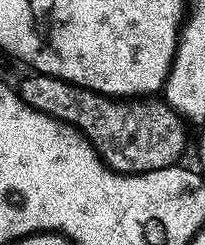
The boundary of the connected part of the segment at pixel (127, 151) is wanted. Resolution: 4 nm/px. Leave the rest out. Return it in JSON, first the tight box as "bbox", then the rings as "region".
{"bbox":[19,72,187,174],"region":[[[36,72],[26,73],[19,86],[22,101],[52,118],[76,126],[81,135],[97,150],[99,157],[119,174],[142,174],[159,168],[178,165],[185,150],[187,122],[164,100],[145,96],[140,100],[125,101],[96,94],[55,76]]]}

